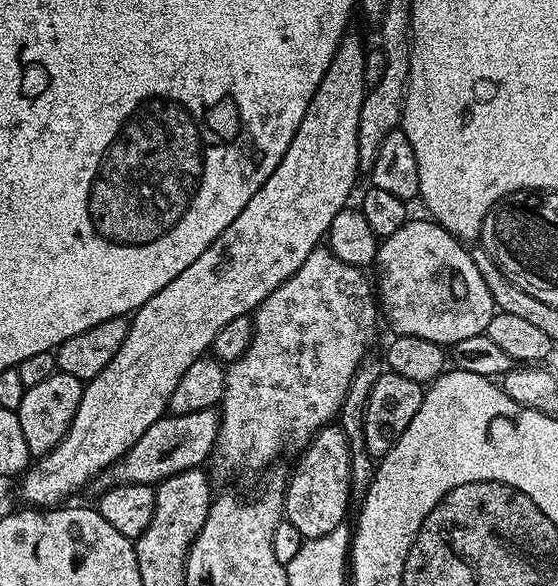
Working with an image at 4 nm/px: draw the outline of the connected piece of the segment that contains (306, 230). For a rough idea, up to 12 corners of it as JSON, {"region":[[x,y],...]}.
{"region":[[343,36],[280,166],[133,313],[38,510],[102,475],[216,334],[326,239],[358,180],[367,45]]}

